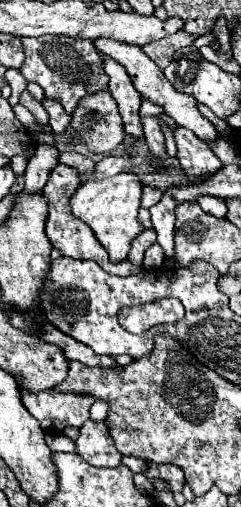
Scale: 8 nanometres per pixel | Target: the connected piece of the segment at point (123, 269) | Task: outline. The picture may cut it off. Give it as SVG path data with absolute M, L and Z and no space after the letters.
M57 163L51 173L49 173L49 181L43 187L43 197L47 199L47 207L49 207L49 215L47 215L47 225L45 225L45 233L49 237L49 241L53 243L55 249L61 251L61 255L65 257L73 257L73 259L93 259L95 263L99 263L107 273L111 275L133 275L137 273L141 267L131 265L127 259L121 263L111 263L107 259L107 253L103 251L103 247L99 247L99 241L95 239L95 235L89 231L87 225L83 225L79 219L75 219L71 215L69 209L69 199L71 199L71 191L75 191L75 187L79 185L79 171L73 167L67 167L63 163Z

